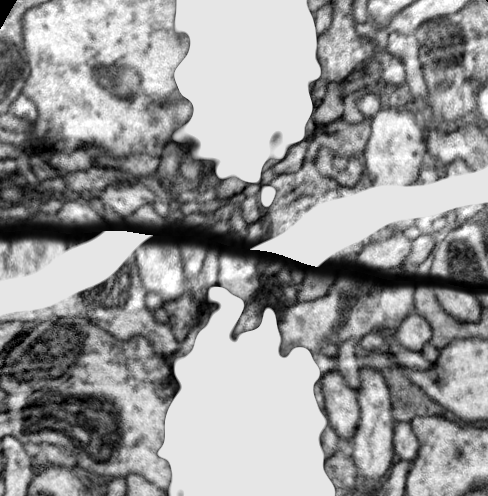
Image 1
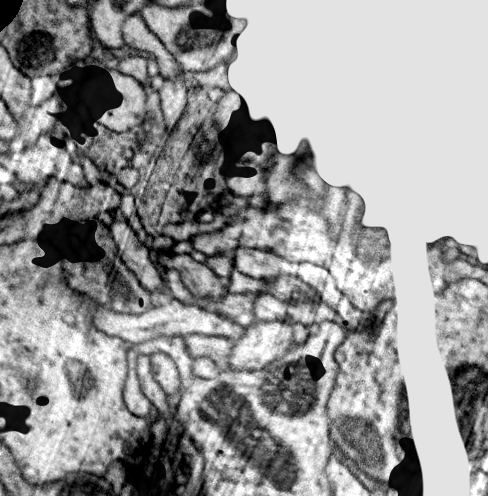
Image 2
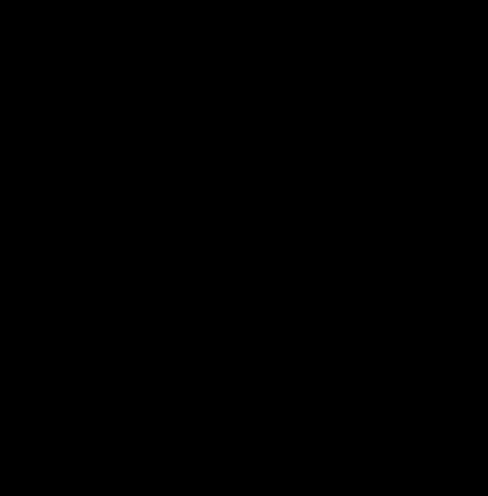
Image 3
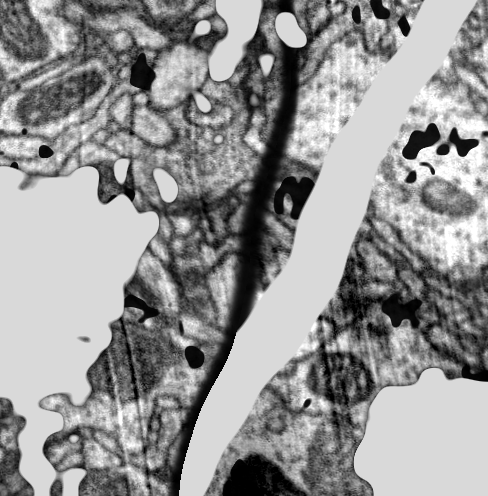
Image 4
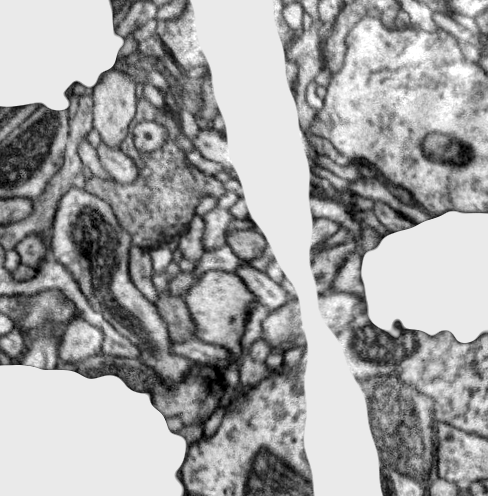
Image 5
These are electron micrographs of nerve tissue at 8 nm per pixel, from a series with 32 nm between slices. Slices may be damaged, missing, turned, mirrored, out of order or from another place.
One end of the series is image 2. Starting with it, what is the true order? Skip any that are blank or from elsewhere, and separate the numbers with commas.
2, 1, 4, 5

